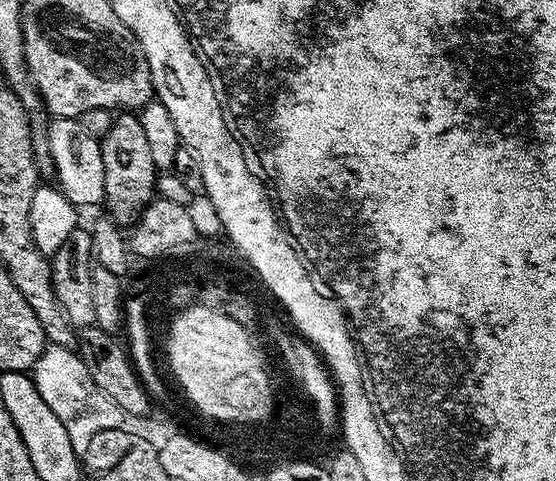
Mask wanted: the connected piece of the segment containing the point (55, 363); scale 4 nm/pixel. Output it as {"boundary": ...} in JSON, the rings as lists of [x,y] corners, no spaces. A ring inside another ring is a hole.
{"boundary":[[[49,345],[32,367],[30,377],[36,383],[38,396],[42,396],[42,400],[46,400],[46,405],[54,411],[54,416],[62,420],[76,454],[83,456],[90,440],[94,440],[98,432],[123,427],[126,417],[124,410],[118,408],[118,404],[114,404],[114,400],[110,400],[110,396],[106,396],[106,392],[102,392],[94,380],[90,380],[90,372],[86,372],[86,364],[75,349]]]}

